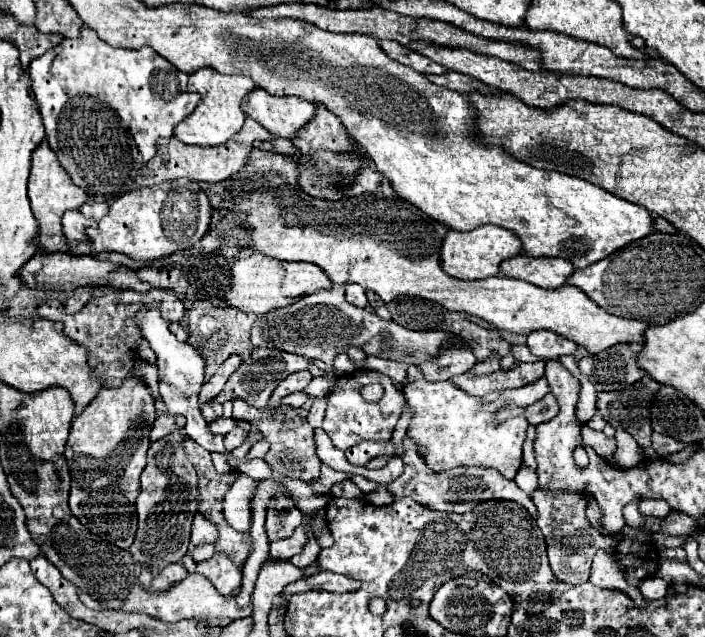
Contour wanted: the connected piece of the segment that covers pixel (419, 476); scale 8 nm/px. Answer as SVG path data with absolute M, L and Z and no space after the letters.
M408 436L404 438L404 452L402 452L402 462L404 462L404 472L400 478L396 478L394 482L390 482L386 488L394 498L412 498L418 504L430 508L430 510L442 510L442 512L456 512L456 514L464 514L470 512L476 504L492 500L492 498L500 498L500 500L512 500L522 504L534 518L538 516L536 506L532 502L532 496L522 492L516 482L506 480L500 472L492 470L492 468L476 468L476 466L462 466L462 468L454 468L448 472L430 472L430 468L424 464L424 460L420 458L420 454L416 452L416 444L414 440L410 440Z

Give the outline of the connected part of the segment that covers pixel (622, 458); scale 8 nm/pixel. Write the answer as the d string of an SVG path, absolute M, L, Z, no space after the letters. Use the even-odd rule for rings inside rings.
M616 430L616 440L618 448L614 454L614 464L620 468L634 468L642 460L642 448L624 430Z

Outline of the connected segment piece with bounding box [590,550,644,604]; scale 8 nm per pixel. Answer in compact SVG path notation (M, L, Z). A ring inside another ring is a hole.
M598 550L592 562L592 572L590 572L590 582L602 588L618 588L622 592L626 592L636 604L642 604L644 598L638 590L634 590L632 586L626 584L622 570L616 566L614 556L610 552Z

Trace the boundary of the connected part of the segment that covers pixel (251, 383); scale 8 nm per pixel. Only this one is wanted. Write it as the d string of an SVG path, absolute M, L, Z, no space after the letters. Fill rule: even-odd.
M254 348L252 356L242 362L238 366L238 370L228 378L222 394L216 398L216 402L224 404L226 400L246 400L250 406L254 408L266 408L268 406L268 398L274 392L274 388L278 386L280 380L284 380L288 374L294 374L298 370L308 370L308 366L312 364L310 358L298 356L298 354L288 354L288 352L280 352L280 350L270 350L270 348Z

